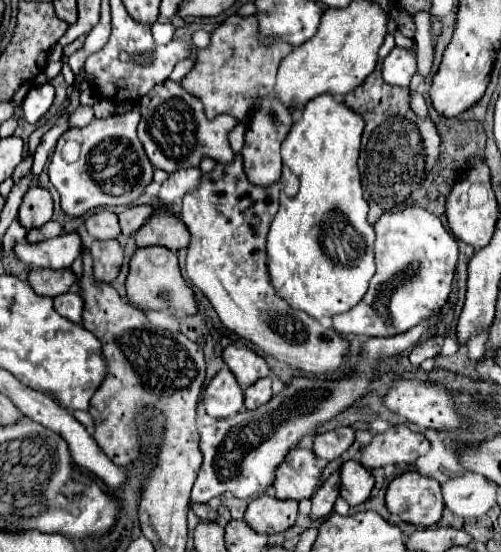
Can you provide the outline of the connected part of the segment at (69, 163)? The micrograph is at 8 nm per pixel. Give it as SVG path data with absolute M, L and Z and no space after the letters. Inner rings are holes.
M138 111L116 113L108 119L92 119L86 127L68 129L56 143L50 157L48 175L60 193L60 207L72 217L80 217L94 207L132 205L152 181L152 163L148 161L142 143L136 137L140 121ZM70 149L76 155L70 155Z

